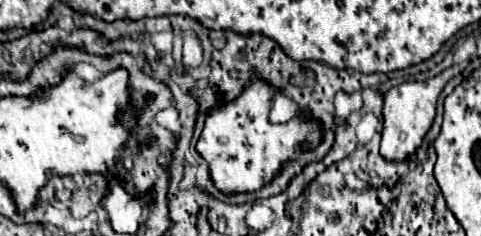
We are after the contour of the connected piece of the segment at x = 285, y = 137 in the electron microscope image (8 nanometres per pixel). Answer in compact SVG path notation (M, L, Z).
M251 83L251 87L247 87L239 99L217 107L207 117L197 151L209 161L211 179L223 193L257 191L295 151L319 145L319 127L315 127L315 123L307 123L301 115L285 125L271 125L267 121L273 97L275 91L271 91L267 83Z

